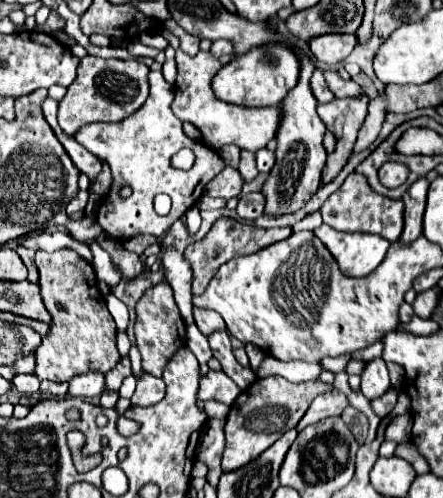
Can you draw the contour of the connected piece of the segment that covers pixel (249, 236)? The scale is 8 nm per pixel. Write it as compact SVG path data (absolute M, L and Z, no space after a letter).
M219 217L219 219L213 223L213 227L209 229L209 233L207 233L203 239L187 245L187 249L185 249L185 253L183 253L185 259L189 261L191 269L193 269L193 295L201 295L201 293L207 289L207 285L211 283L211 279L215 277L217 269L219 269L223 263L227 263L229 259L239 257L239 255L255 253L255 251L259 251L259 249L263 249L263 247L267 247L267 245L271 245L271 243L275 243L275 241L287 239L291 233L293 233L291 227L261 229L261 227L247 225L247 223L237 221L237 219L231 219L231 217Z

